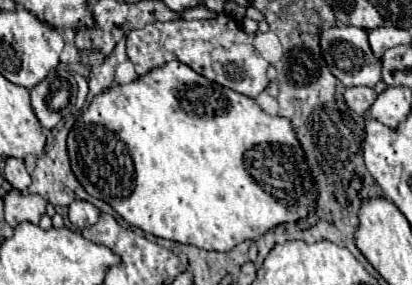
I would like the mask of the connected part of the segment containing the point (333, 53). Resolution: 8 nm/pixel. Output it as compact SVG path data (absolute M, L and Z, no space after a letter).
M355 26L329 28L321 34L321 50L329 70L345 88L351 88L351 86L375 88L375 84L381 80L381 60L373 54L365 30L357 30Z

